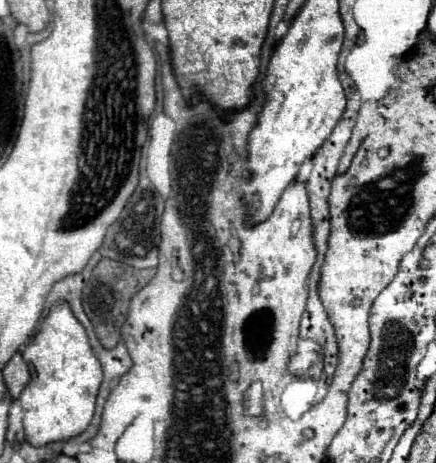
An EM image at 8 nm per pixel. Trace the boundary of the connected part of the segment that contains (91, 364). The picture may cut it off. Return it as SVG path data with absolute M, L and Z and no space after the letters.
M58 300L52 304L40 330L22 350L22 358L30 368L30 382L18 398L24 408L26 440L32 446L44 446L84 432L94 416L102 370L88 342L86 330L72 314L68 302Z

